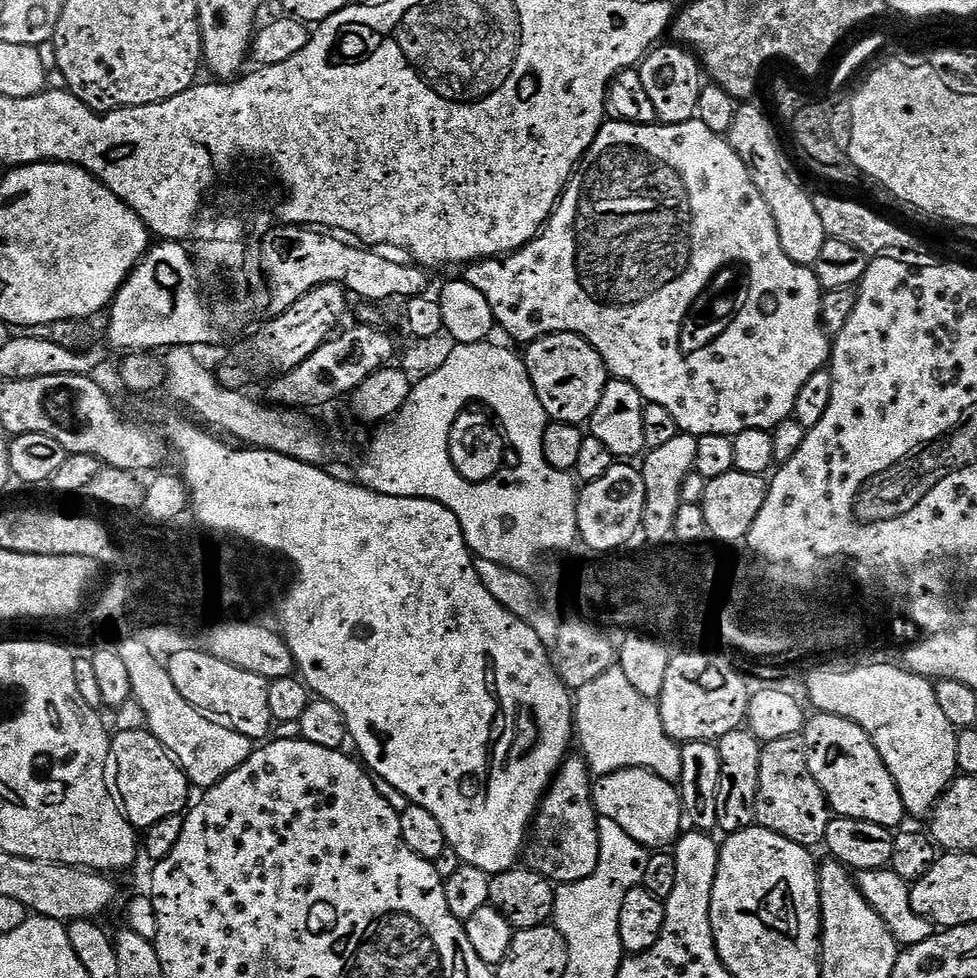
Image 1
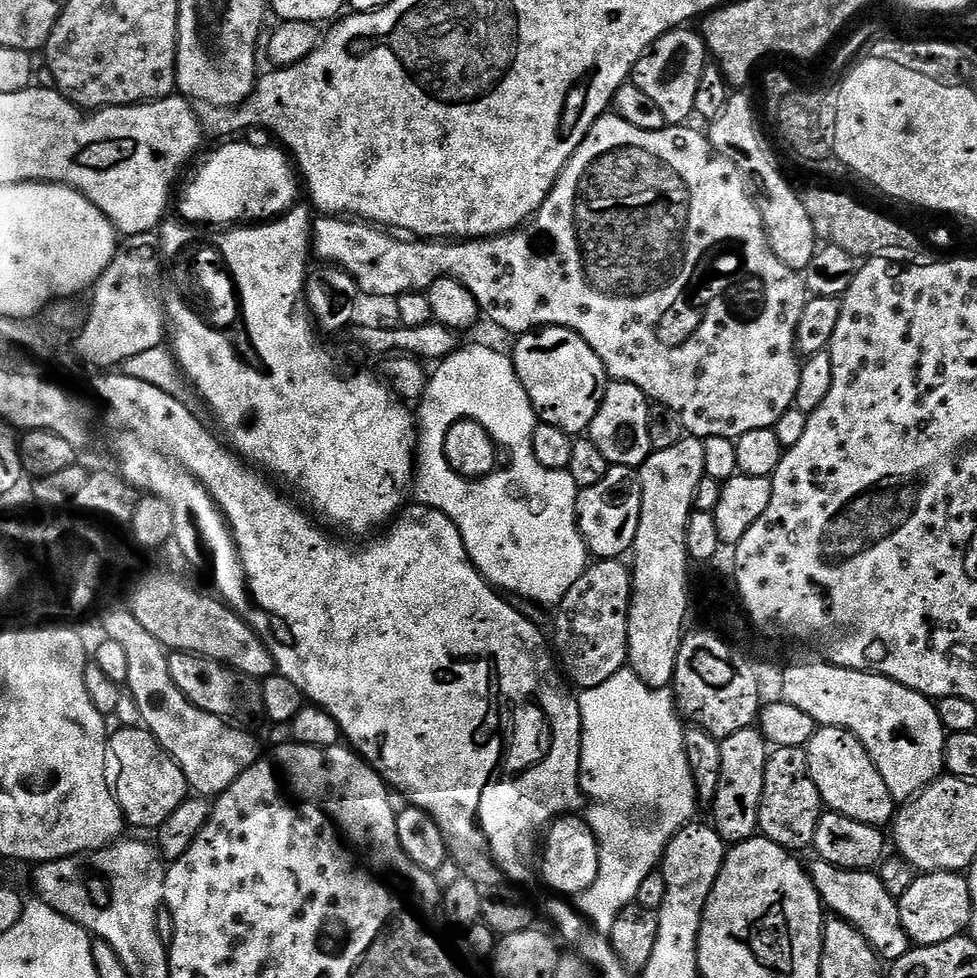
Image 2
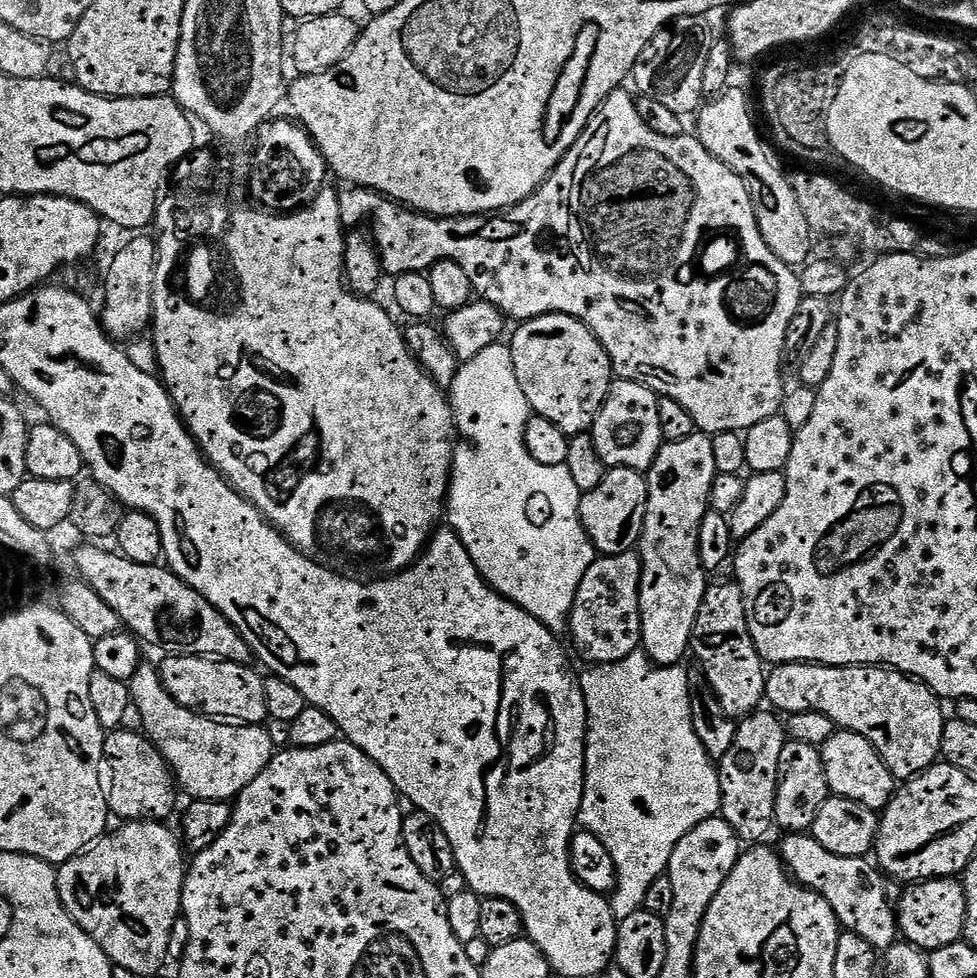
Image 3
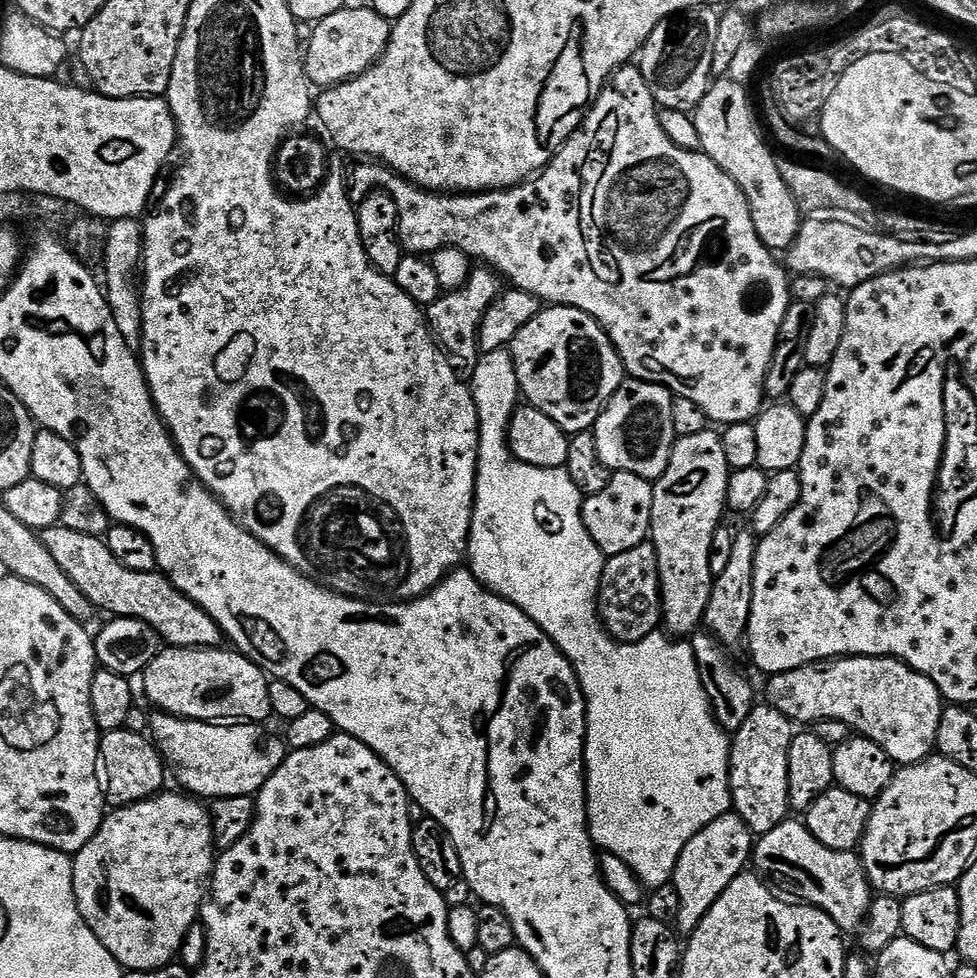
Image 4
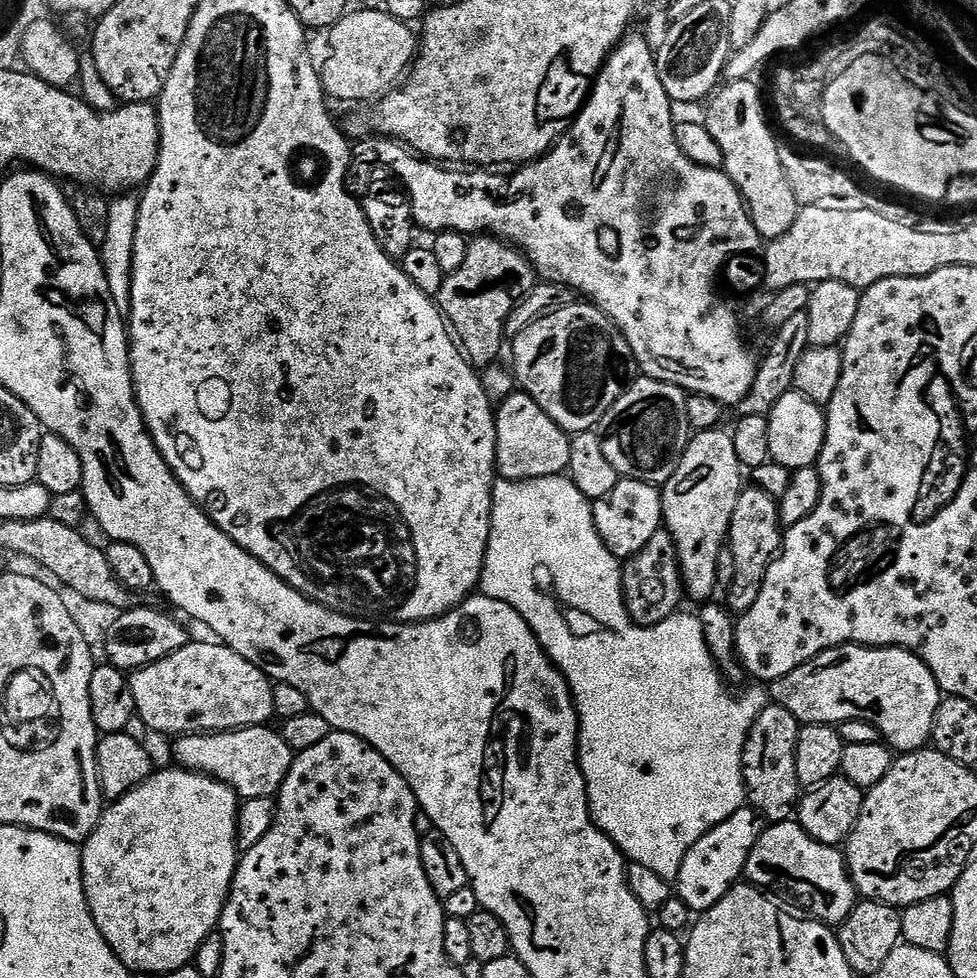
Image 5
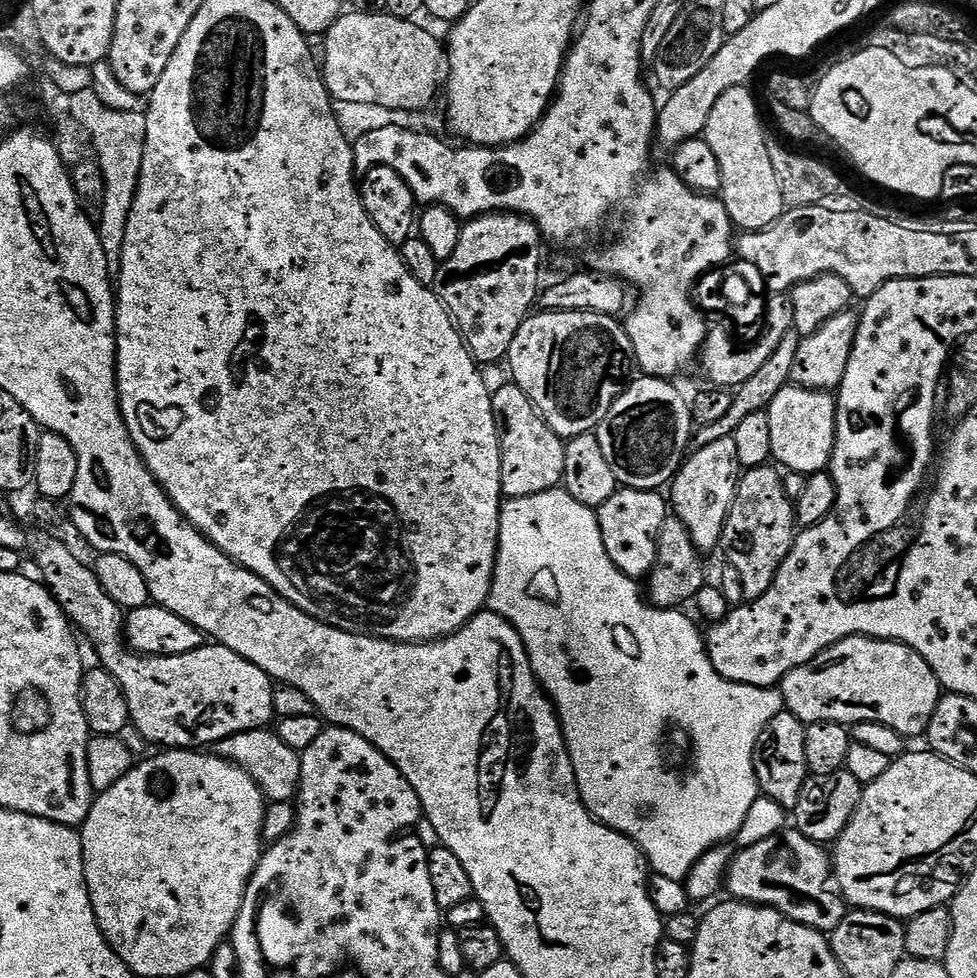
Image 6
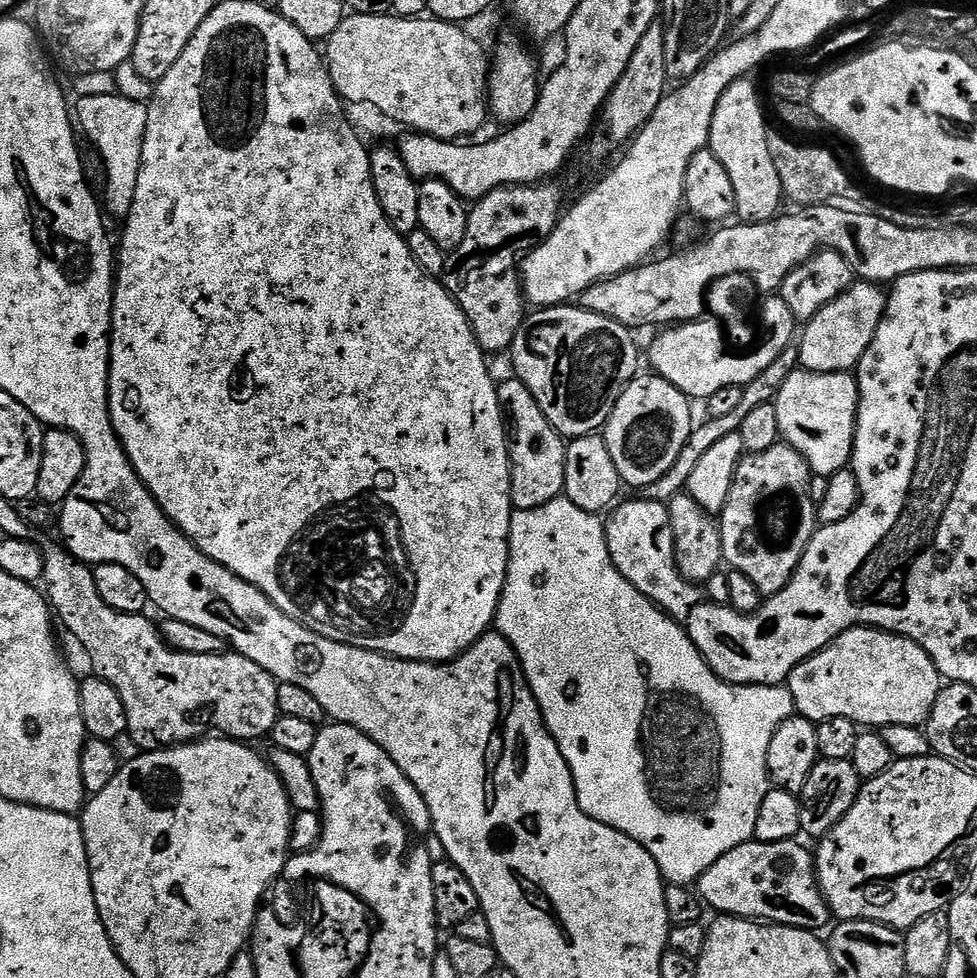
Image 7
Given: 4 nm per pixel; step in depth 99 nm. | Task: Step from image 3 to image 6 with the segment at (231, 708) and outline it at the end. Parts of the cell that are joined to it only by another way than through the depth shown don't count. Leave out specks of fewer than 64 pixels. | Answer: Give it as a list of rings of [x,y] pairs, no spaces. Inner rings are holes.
[[[40,530],[37,536],[29,535],[26,540],[27,547],[30,552],[32,548],[32,556],[40,567],[42,583],[61,604],[69,621],[92,639],[96,656],[100,659],[97,660],[99,667],[105,668],[116,679],[118,686],[122,686],[122,694],[126,694],[129,721],[140,731],[142,738],[148,740],[149,745],[161,744],[159,747],[164,750],[200,750],[208,746],[204,744],[215,746],[234,734],[259,728],[267,729],[273,723],[272,677],[267,676],[258,666],[254,666],[254,662],[234,654],[234,650],[230,650],[225,644],[208,642],[203,648],[190,650],[190,654],[177,656],[142,656],[133,652],[123,637],[122,609],[113,602],[110,594],[106,594],[106,590],[102,590],[95,571],[89,565],[87,568],[58,537],[51,536],[48,532],[51,531]]]

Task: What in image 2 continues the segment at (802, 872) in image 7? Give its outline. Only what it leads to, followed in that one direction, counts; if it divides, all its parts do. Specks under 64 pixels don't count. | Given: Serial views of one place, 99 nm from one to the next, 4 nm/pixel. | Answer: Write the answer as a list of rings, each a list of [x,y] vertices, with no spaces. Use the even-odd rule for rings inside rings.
[[[824,866],[820,876],[818,872],[818,884],[823,895],[829,901],[836,900],[837,910],[842,915],[849,916],[854,923],[861,924],[866,931],[870,932],[877,940],[875,940],[875,943],[885,953],[888,951],[892,952],[891,954],[903,954],[909,951],[910,933],[901,916],[899,899],[895,895],[892,897],[887,882],[878,873],[879,871],[876,870],[862,868],[841,868],[837,870],[832,866]]]

